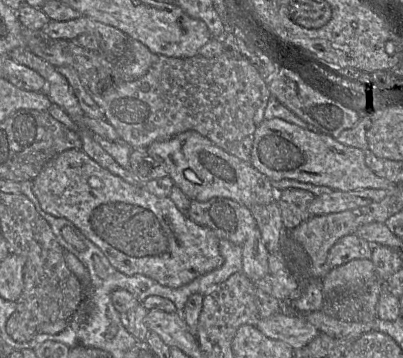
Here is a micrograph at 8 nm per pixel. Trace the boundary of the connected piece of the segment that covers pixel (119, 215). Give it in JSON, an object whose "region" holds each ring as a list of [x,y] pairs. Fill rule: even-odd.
{"region":[[[82,149],[66,150],[52,159],[33,180],[33,192],[44,212],[72,222],[125,275],[145,275],[163,286],[179,288],[220,268],[224,262],[219,251],[220,239],[211,229],[193,222],[169,197],[157,197],[112,174]]]}

